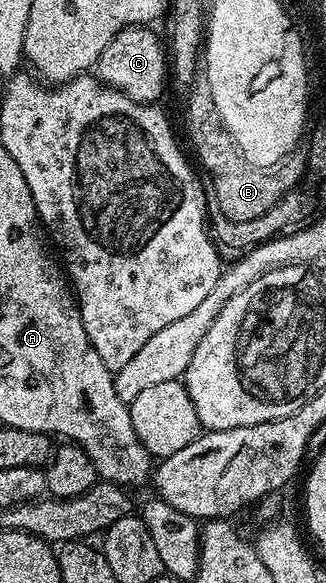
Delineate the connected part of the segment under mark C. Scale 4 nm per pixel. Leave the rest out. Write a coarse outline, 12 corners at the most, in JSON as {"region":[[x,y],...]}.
{"region":[[128,27],[101,51],[100,81],[155,103],[169,57],[151,27]]}

